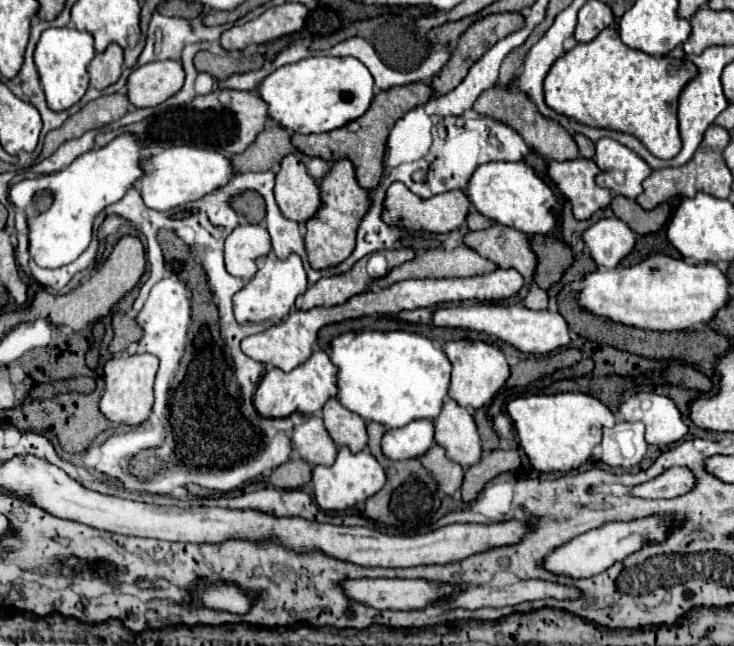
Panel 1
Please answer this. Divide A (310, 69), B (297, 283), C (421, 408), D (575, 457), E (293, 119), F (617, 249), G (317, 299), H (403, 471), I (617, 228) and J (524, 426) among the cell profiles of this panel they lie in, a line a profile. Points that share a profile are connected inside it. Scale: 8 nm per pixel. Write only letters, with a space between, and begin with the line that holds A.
A E
B
C
D J
F I
G
H

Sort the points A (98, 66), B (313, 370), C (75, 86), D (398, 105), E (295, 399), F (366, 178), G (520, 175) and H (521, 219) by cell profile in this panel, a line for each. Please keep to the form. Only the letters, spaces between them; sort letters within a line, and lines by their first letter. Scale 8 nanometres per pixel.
A
B E
C
D F
G H

